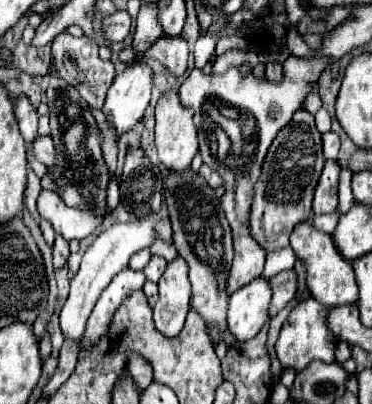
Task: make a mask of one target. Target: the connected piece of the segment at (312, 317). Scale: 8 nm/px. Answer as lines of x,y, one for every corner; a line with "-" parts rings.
315,298
303,300
303,302
299,302
299,304
291,310
289,318
285,320
285,324
283,324
283,328
281,328
279,340
277,340
277,344
275,344
277,356
279,356
279,360
281,360
283,366
291,366
291,368
295,368
295,370
299,372
301,368
305,368
305,366
307,366
311,360
315,360
315,358
321,358
321,360
327,362
327,364
335,362
337,338
329,332
327,324
325,324
325,314
327,314
325,306
323,306
323,304
317,304

